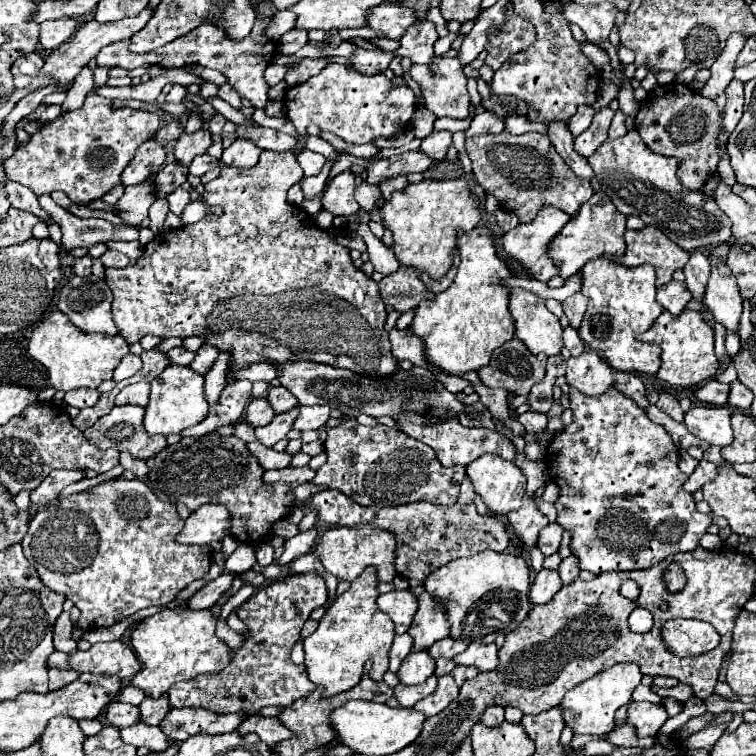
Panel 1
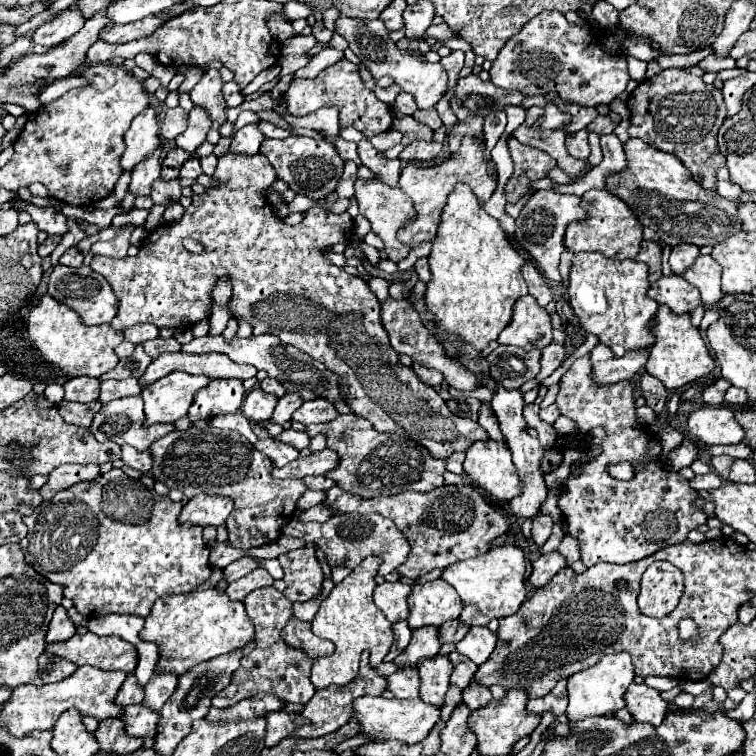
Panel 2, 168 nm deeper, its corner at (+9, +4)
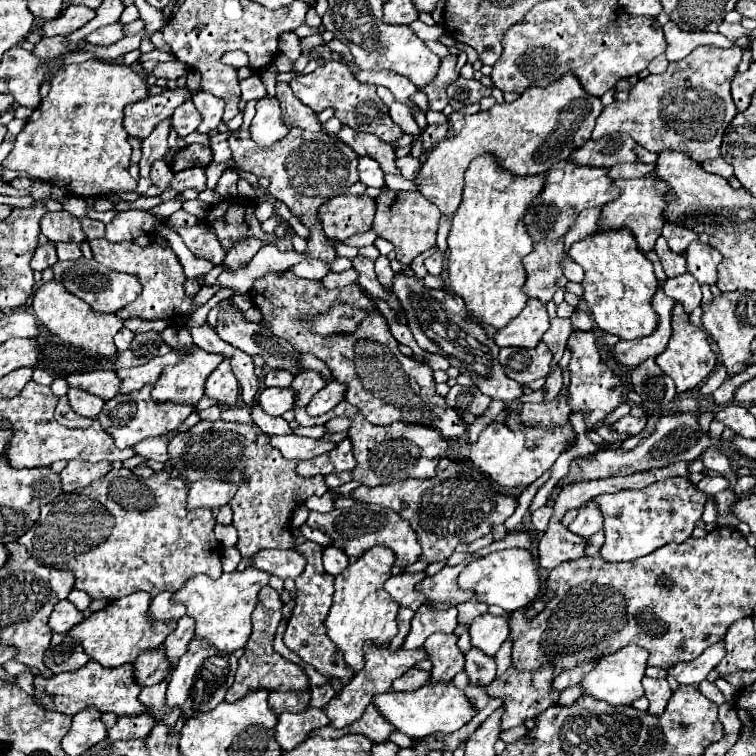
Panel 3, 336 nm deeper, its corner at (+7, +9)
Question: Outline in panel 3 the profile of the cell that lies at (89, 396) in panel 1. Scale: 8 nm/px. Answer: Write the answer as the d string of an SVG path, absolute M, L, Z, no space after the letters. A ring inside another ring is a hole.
M70 388L68 390L68 400L70 400L70 406L76 414L80 416L90 416L90 418L96 418L104 406L104 400L94 396L94 394L88 394L86 390L80 390L80 388Z

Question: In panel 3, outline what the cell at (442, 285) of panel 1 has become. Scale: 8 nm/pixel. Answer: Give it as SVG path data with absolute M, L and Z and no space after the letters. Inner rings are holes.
M434 252L432 256L428 256L428 258L424 260L426 270L428 270L430 274L434 274L434 276L440 276L440 272L442 272L442 262L444 262L444 256L442 256L440 252Z

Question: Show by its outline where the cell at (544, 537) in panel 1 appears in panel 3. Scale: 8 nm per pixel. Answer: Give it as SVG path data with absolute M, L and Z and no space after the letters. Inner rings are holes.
M542 506L536 512L532 512L532 526L536 528L538 534L544 534L550 518L552 518L552 506Z

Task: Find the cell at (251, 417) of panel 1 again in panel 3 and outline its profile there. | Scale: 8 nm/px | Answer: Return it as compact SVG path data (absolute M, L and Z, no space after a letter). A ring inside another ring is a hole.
M264 388L258 396L258 406L270 416L282 416L294 406L294 390L290 388Z

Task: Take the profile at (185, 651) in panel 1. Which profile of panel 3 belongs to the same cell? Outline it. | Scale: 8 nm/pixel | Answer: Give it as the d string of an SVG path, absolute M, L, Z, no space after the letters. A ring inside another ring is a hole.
M246 568L244 572L230 572L230 574L222 574L222 578L210 578L210 576L196 576L190 578L182 590L178 590L172 600L176 604L184 604L186 606L186 614L190 618L194 618L196 622L196 630L194 630L194 640L210 640L212 646L216 646L216 650L232 654L238 648L244 648L250 632L252 632L252 624L250 624L250 616L254 612L256 606L256 596L260 592L262 586L268 584L268 574L258 570L258 568Z

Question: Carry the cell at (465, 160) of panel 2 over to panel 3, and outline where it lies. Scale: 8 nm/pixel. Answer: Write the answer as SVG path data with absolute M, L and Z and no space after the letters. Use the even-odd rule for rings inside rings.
M566 74L546 88L530 86L518 100L510 104L494 104L488 112L468 116L458 136L442 140L434 150L428 152L414 176L414 184L418 186L418 192L436 204L444 216L450 216L456 212L462 200L464 172L474 158L492 154L498 164L514 176L546 172L554 164L564 162L572 150L584 146L584 142L590 140L594 122L602 108L604 106L600 98L586 94L572 74Z

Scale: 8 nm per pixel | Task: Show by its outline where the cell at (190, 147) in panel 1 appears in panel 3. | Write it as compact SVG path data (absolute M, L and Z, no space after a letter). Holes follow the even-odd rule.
M198 90L194 96L192 96L192 102L196 106L196 110L202 114L202 122L198 126L196 132L202 132L202 134L208 134L210 130L214 130L220 120L222 120L222 108L224 108L224 102L212 94L206 94L204 90Z

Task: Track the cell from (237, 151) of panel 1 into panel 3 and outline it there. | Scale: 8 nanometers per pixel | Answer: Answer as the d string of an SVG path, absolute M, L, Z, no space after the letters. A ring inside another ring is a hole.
M262 98L256 104L256 116L250 124L250 136L258 146L272 146L288 134L280 118L280 104L276 98Z

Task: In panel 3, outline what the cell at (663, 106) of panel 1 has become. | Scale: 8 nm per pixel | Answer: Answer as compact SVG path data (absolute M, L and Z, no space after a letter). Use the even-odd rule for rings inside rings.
M700 46L692 50L690 56L678 62L670 62L668 70L664 74L650 74L646 78L640 78L632 90L630 98L626 102L612 102L602 110L602 116L596 120L592 138L602 138L606 134L630 134L640 146L644 146L650 152L660 150L676 150L686 154L688 158L696 160L698 164L706 160L714 160L720 156L720 144L722 134L736 116L736 106L730 96L730 80L736 74L738 64L742 62L742 50L740 48L716 48L716 46Z

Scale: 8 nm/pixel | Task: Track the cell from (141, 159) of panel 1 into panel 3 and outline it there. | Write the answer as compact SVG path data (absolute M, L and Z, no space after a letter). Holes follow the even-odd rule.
M168 88L158 96L148 96L124 110L124 128L130 138L144 140L164 118L170 118L174 110L190 98L188 88Z

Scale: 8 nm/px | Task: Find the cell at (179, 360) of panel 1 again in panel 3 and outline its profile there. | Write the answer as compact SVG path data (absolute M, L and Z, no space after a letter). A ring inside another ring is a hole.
M222 300L222 306L224 306L224 310L222 310L220 316L218 316L216 334L218 334L224 342L232 344L234 348L238 348L238 350L242 350L242 352L246 352L246 354L250 354L250 356L262 356L262 358L266 360L266 366L268 366L268 368L288 370L288 372L294 374L294 376L300 374L300 372L304 372L302 366L300 366L302 354L300 354L296 348L292 348L292 344L290 344L288 340L276 338L276 334L272 334L272 330L266 330L266 328L260 326L260 324L250 324L250 322L246 322L246 320L242 318L242 312L238 312L238 310L230 304L230 300Z

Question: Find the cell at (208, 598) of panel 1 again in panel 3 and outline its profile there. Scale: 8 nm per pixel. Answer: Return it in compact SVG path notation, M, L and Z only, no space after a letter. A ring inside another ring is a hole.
M260 550L260 554L252 556L252 566L274 574L278 578L296 578L304 566L306 560L296 550Z

